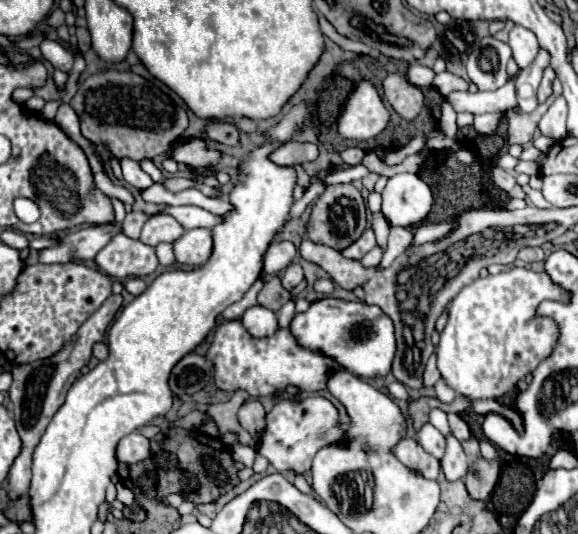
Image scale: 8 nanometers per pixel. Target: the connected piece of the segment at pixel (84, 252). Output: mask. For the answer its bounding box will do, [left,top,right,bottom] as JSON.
[40,199,126,263]

